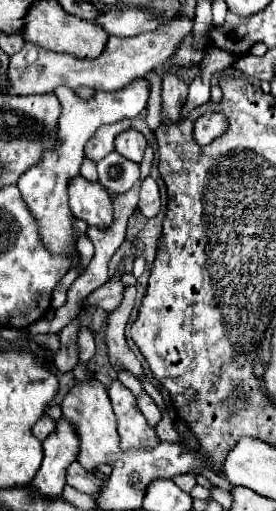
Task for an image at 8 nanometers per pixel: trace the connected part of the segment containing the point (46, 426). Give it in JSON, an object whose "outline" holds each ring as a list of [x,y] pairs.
{"outline":[[[45,415],[45,417],[41,417],[37,423],[35,423],[35,427],[33,427],[33,433],[37,435],[37,439],[39,441],[43,441],[51,431],[55,429],[55,423],[53,423],[53,419],[49,417],[49,415]]]}

